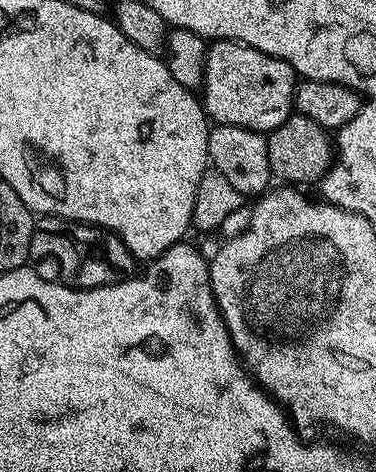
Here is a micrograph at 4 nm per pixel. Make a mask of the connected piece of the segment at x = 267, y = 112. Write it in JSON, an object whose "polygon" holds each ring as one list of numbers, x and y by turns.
{"polygon":[[214,40,206,51,206,73,200,101,211,123,259,132,276,129,294,110,294,69,284,60,240,42]]}

